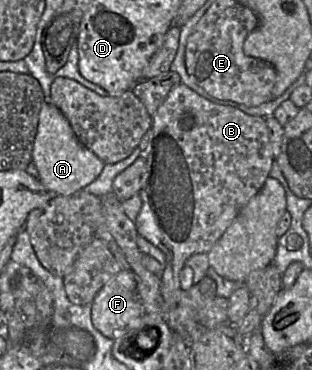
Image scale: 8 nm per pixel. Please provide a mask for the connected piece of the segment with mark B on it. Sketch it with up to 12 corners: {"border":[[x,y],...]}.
{"border":[[181,82],[152,116],[138,234],[211,250],[275,158],[264,117]]}

